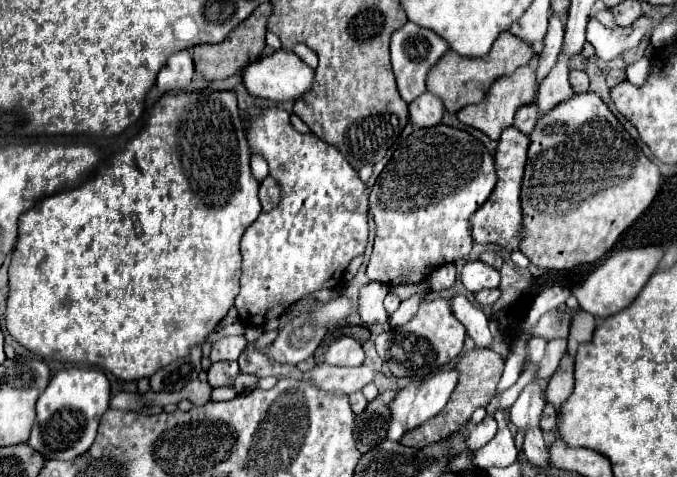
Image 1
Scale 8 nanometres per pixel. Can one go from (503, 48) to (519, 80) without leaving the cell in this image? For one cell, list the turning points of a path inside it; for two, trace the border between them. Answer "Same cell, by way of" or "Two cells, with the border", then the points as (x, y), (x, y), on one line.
Two cells, with the border (457, 114), (466, 105), (478, 104), (485, 100), (488, 91), (500, 77), (511, 75), (518, 67), (528, 65)

